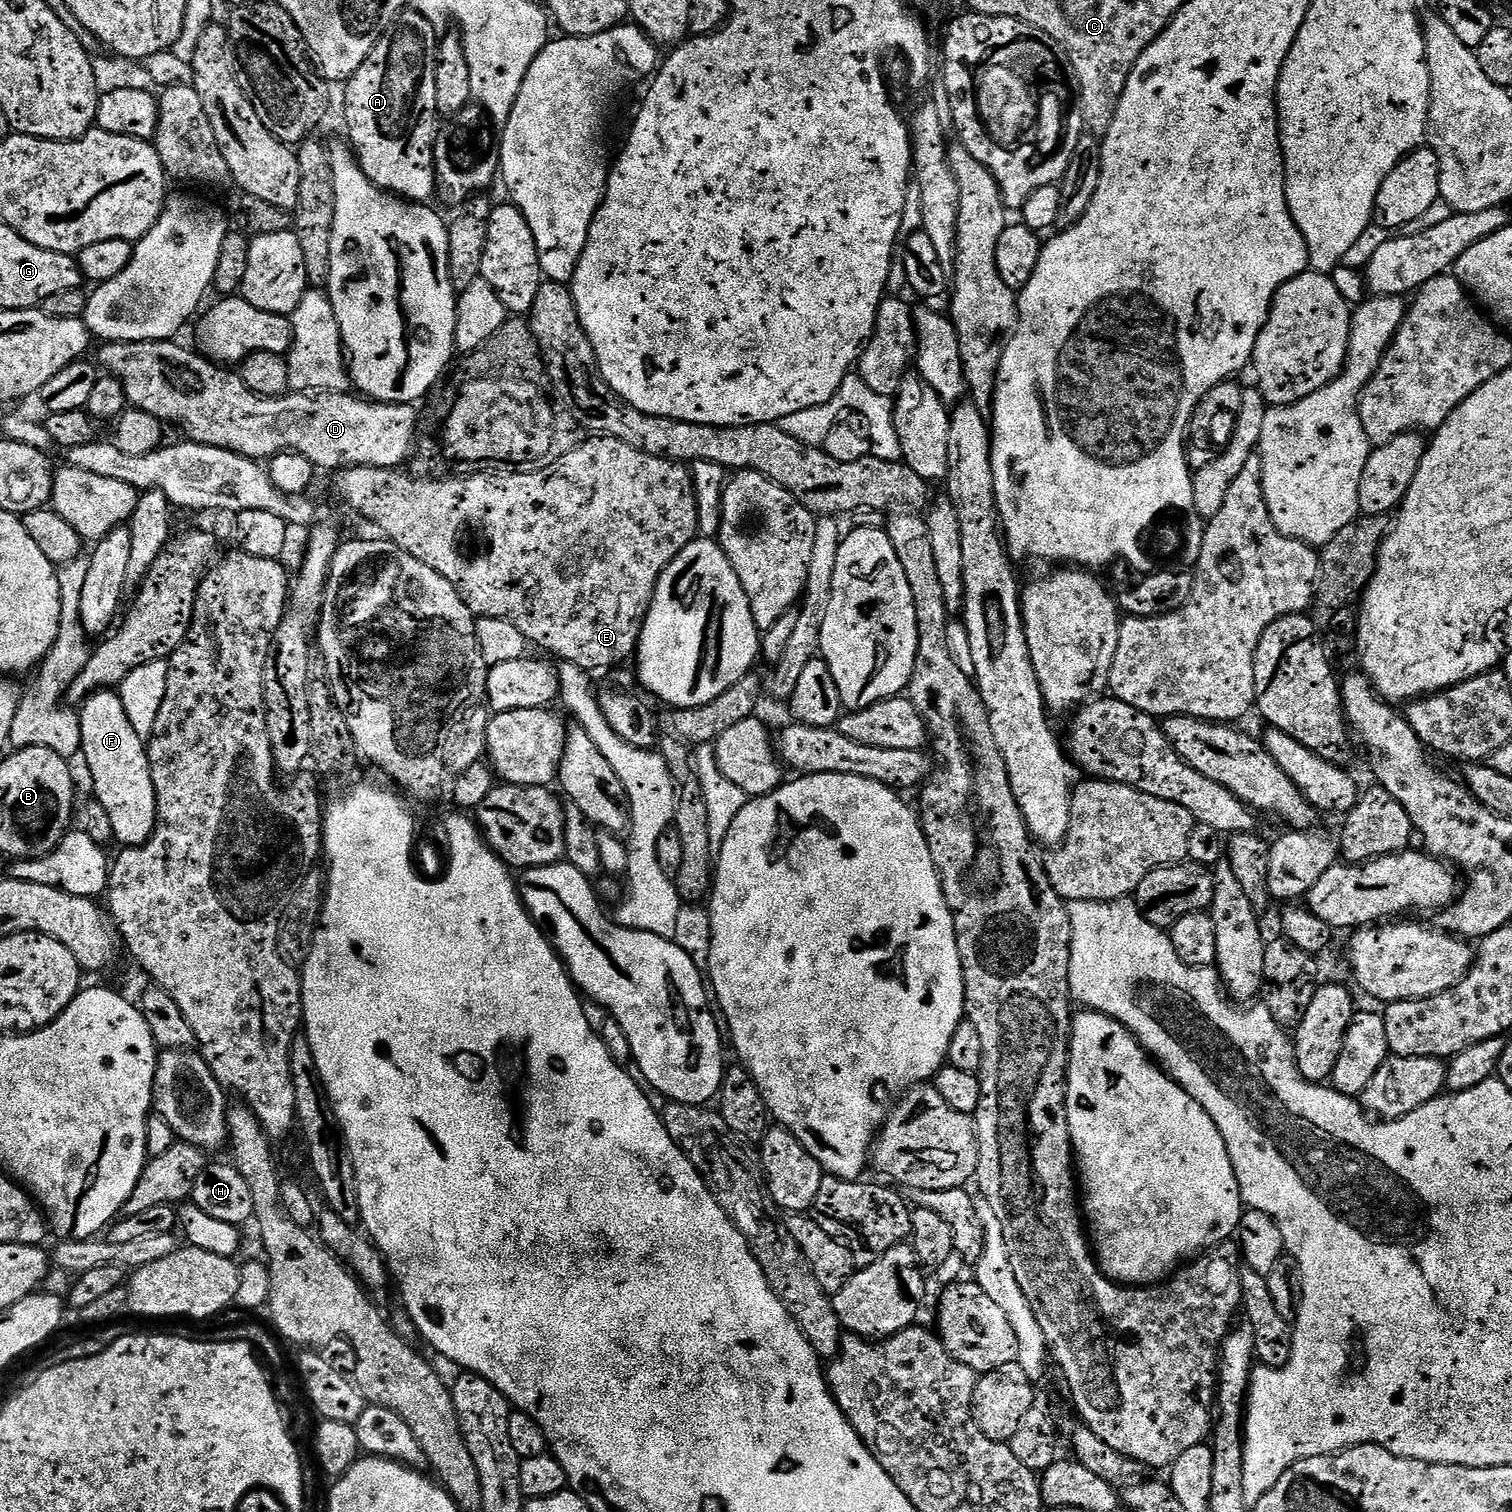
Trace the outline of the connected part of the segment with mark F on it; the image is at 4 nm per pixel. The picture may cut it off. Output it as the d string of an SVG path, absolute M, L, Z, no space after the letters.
M115 691L95 692L84 701L79 712L78 748L88 763L95 799L102 802L102 810L106 810L106 818L114 826L114 837L121 840L121 845L144 844L152 839L156 823L156 795L146 740L130 726L126 709Z

